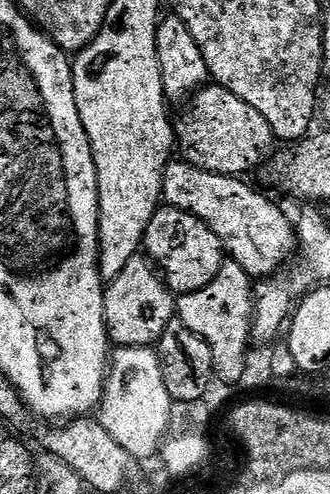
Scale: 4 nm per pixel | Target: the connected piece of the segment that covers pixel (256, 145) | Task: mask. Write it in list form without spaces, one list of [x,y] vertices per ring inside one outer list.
[[[203,85],[182,111],[182,118],[176,121],[176,149],[181,160],[197,169],[242,177],[253,169],[261,170],[275,152],[276,138],[268,119],[223,85]]]

